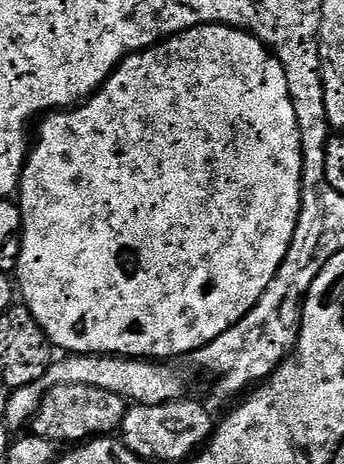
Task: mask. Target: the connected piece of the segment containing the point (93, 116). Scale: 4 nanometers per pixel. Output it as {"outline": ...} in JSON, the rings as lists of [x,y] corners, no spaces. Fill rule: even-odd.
{"outline":[[[211,24],[208,26],[194,26],[191,30],[185,30],[151,46],[149,50],[137,54],[130,54],[119,66],[110,73],[103,86],[98,87],[85,102],[67,108],[61,112],[51,112],[41,119],[42,131],[38,134],[38,143],[33,143],[26,159],[26,165],[22,170],[21,185],[16,191],[16,201],[22,208],[22,237],[18,250],[18,276],[16,286],[20,291],[21,301],[32,312],[32,316],[44,328],[46,337],[50,339],[51,347],[69,352],[71,355],[109,355],[124,358],[137,358],[139,360],[174,360],[181,354],[193,355],[201,346],[207,346],[216,336],[224,336],[228,328],[236,325],[240,319],[258,303],[260,296],[272,284],[280,264],[288,256],[288,248],[292,244],[292,236],[296,232],[296,224],[300,220],[302,211],[302,133],[296,120],[296,108],[292,104],[292,96],[288,88],[288,76],[284,68],[278,63],[273,53],[249,30],[243,30],[237,26],[220,26]]]}

